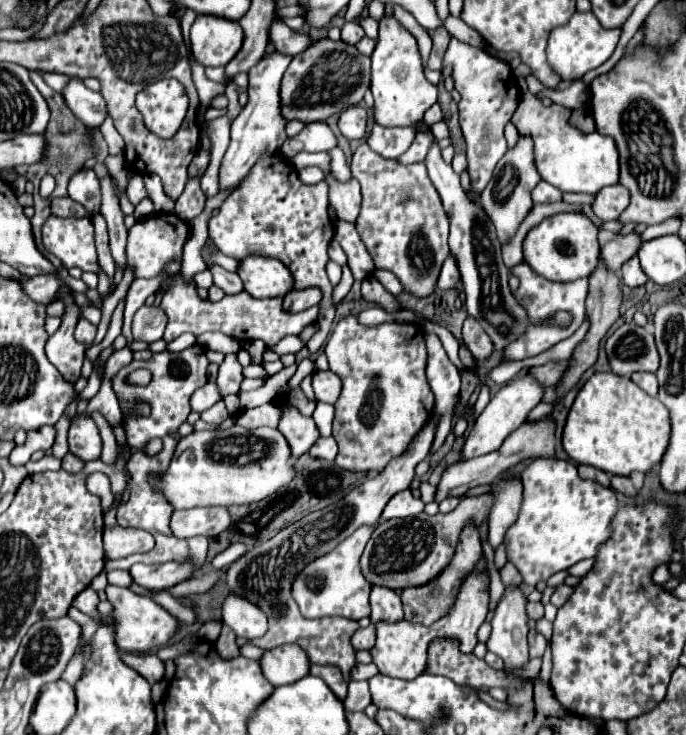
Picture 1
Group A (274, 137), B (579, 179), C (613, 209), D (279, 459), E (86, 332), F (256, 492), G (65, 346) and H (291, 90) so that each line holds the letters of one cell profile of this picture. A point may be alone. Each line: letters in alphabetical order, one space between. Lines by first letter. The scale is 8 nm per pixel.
A
B
C
D F
E
G
H

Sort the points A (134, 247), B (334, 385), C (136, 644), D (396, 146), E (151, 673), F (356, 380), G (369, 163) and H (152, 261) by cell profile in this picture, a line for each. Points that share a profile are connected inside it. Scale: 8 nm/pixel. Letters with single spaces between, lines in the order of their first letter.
A H
B
C
D
E
F
G

